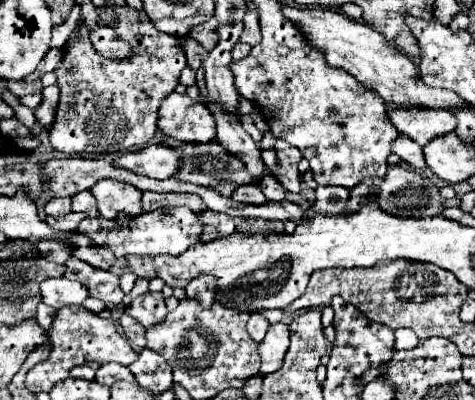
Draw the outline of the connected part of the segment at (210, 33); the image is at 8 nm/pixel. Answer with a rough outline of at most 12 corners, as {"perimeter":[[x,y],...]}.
{"perimeter":[[218,19],[196,25],[194,37],[204,49],[218,43]]}

